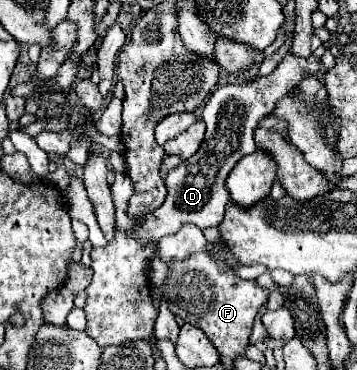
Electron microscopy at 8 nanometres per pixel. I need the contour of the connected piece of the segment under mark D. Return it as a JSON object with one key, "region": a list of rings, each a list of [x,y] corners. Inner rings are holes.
{"region":[[[288,52],[278,62],[274,72],[264,78],[250,80],[246,84],[218,86],[202,110],[202,120],[206,122],[206,138],[194,156],[190,156],[186,162],[182,162],[180,166],[172,168],[166,174],[164,182],[168,188],[168,196],[158,210],[146,214],[142,220],[132,220],[126,214],[126,202],[134,194],[132,192],[134,186],[126,174],[116,172],[116,180],[110,186],[112,198],[116,202],[116,230],[132,232],[138,238],[138,242],[148,246],[148,244],[156,244],[162,236],[176,234],[180,230],[180,226],[186,222],[196,224],[200,230],[218,226],[224,218],[226,202],[230,198],[230,194],[226,190],[226,178],[240,158],[244,158],[246,154],[252,154],[256,150],[256,144],[252,140],[256,124],[274,110],[278,98],[284,98],[300,82],[300,78],[318,76],[320,68],[322,68],[320,58],[316,58],[316,56],[298,58],[292,52]]]}

